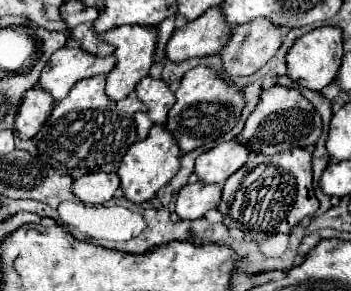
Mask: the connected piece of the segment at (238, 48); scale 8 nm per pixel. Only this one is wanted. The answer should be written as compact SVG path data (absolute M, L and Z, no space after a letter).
M255 19L255 23L235 27L221 51L223 69L229 77L253 75L277 53L279 45L281 29L271 27L267 19Z

